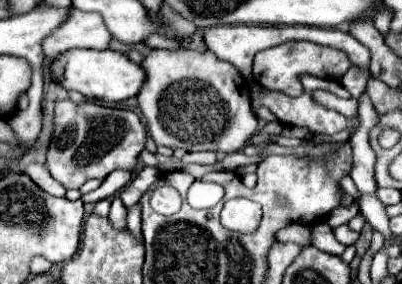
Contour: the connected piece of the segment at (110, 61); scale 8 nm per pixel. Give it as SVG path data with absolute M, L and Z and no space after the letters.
M71 49L71 53L65 53L63 57L59 57L59 61L53 63L51 71L65 89L73 89L87 99L101 99L101 101L125 101L137 97L137 93L145 83L143 67L133 63L125 53L111 49L105 51Z

